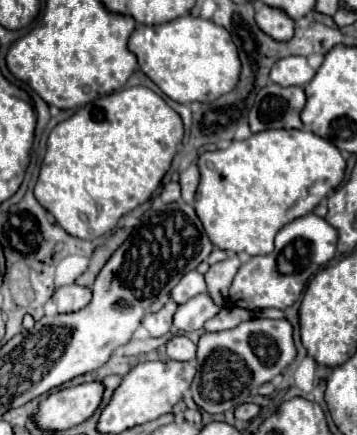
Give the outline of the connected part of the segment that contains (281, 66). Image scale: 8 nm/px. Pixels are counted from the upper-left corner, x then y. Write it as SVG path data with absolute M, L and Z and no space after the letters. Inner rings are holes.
M283 57L271 69L271 81L281 87L307 85L313 79L315 71L307 65L305 57Z

